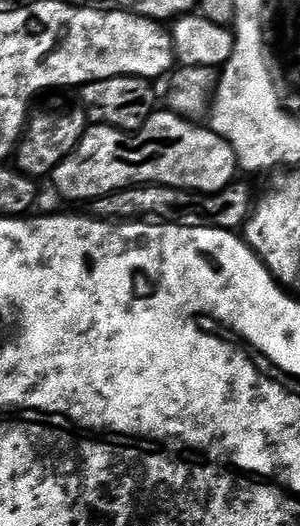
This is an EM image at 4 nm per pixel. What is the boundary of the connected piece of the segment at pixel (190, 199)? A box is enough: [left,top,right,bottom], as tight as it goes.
[90,181,254,232]

